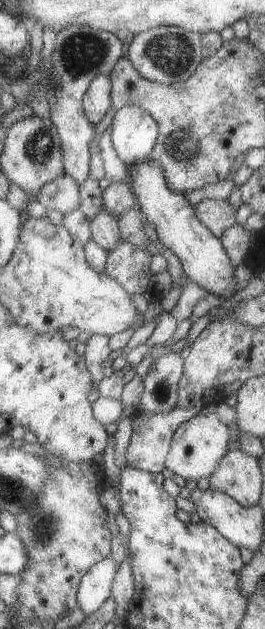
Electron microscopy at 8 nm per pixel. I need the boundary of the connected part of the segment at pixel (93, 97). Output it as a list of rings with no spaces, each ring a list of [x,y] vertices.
[[[99,75],[92,80],[84,98],[84,107],[93,126],[105,118],[107,110],[112,108],[112,78],[109,75]]]

